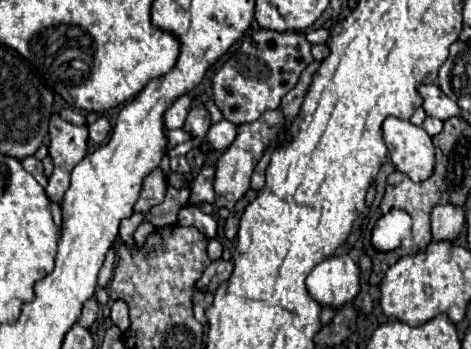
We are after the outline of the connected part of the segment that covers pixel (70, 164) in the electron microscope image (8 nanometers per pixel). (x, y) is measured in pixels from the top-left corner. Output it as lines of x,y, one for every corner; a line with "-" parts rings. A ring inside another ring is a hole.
52,115
48,151
54,161
54,171
48,179
46,195
50,197
50,201
62,203
64,191
70,185
70,173
88,151
88,129
76,127
60,119
60,115

